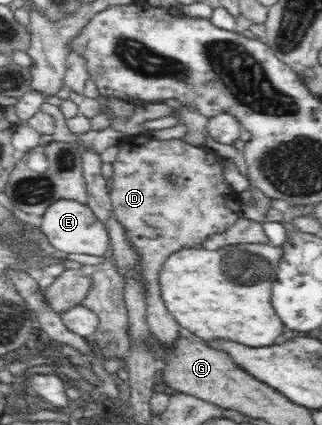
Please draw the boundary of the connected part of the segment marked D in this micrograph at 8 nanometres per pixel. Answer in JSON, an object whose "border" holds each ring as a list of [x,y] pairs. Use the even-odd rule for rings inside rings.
{"border":[[[145,134],[123,137],[118,145],[116,161],[112,162],[112,189],[109,195],[116,218],[127,227],[134,246],[145,255],[145,276],[149,282],[147,323],[163,348],[174,352],[180,340],[179,322],[168,314],[158,289],[158,270],[170,253],[178,249],[194,247],[206,236],[222,234],[243,218],[242,197],[224,178],[224,162],[205,146],[194,146],[182,139],[157,140]]]}

